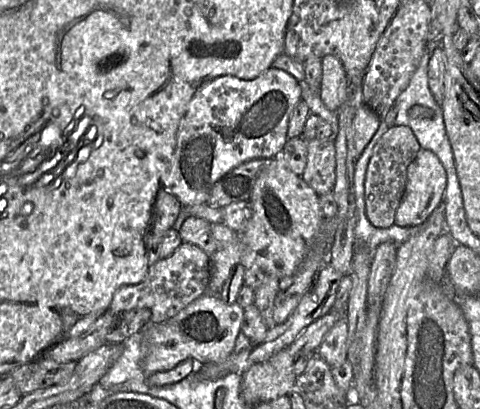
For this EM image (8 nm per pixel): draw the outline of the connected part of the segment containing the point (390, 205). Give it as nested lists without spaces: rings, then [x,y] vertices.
[[[397,124],[388,126],[376,142],[364,180],[365,214],[372,225],[386,228],[394,224],[394,215],[406,185],[407,168],[420,148],[411,129]]]

